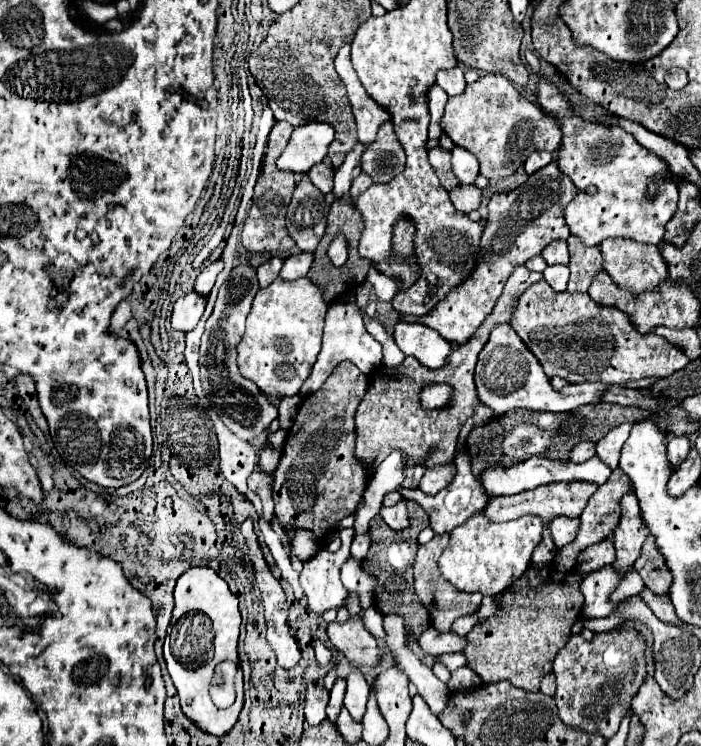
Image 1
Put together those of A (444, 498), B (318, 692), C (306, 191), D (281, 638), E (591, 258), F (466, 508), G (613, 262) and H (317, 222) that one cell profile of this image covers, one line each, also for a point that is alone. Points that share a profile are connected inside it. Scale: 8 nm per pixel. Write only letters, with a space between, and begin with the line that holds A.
A F
B
C H
D
E
G

